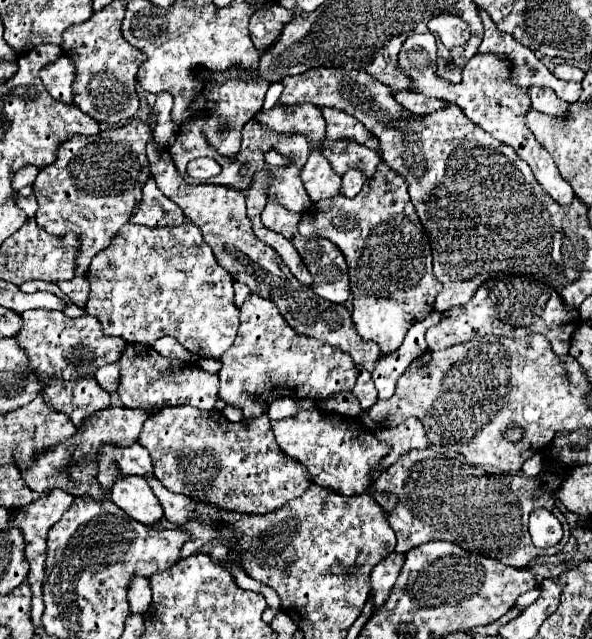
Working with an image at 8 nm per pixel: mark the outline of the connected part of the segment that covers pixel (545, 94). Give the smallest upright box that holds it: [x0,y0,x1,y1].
[529,88,569,118]

